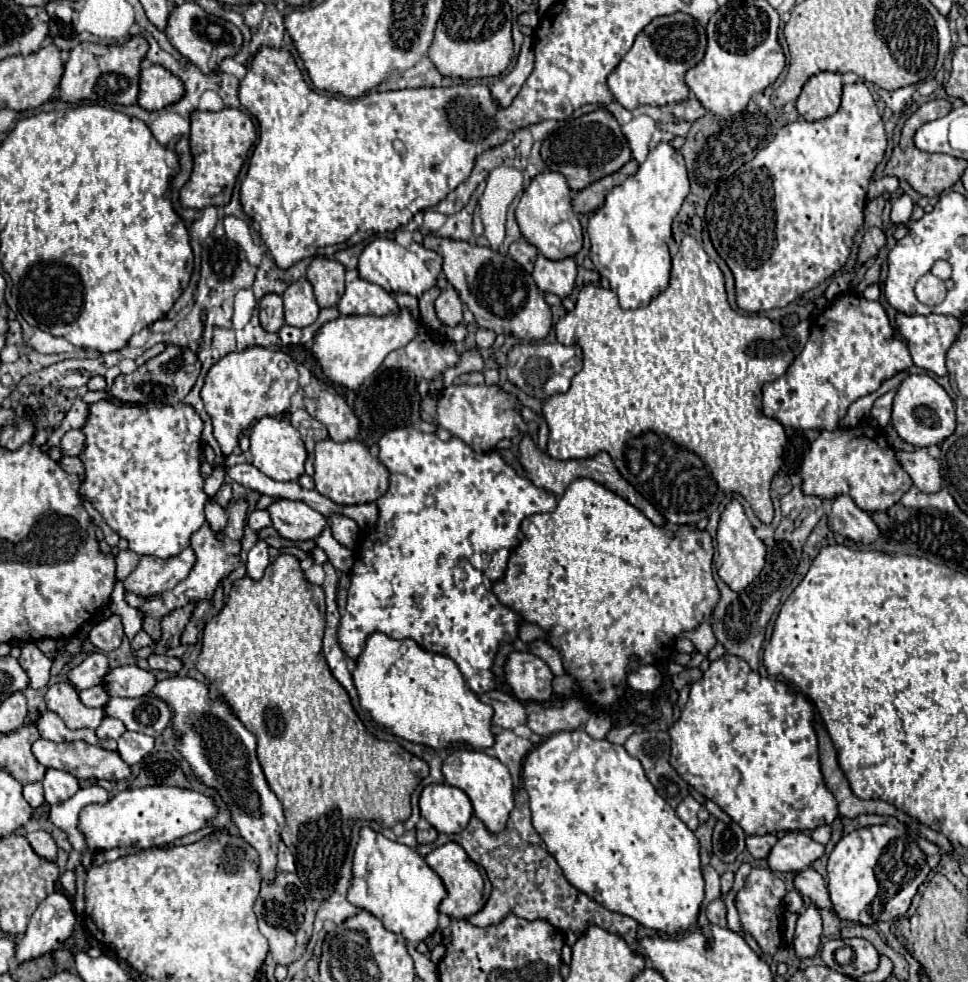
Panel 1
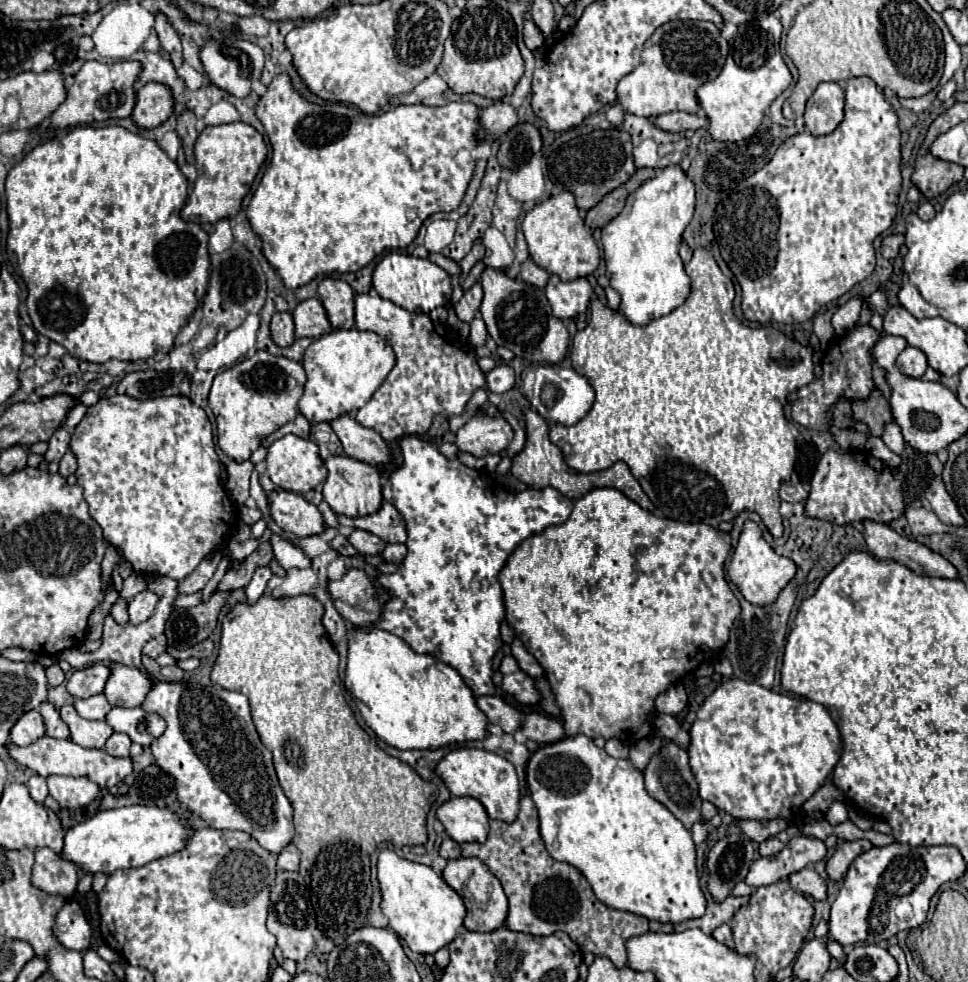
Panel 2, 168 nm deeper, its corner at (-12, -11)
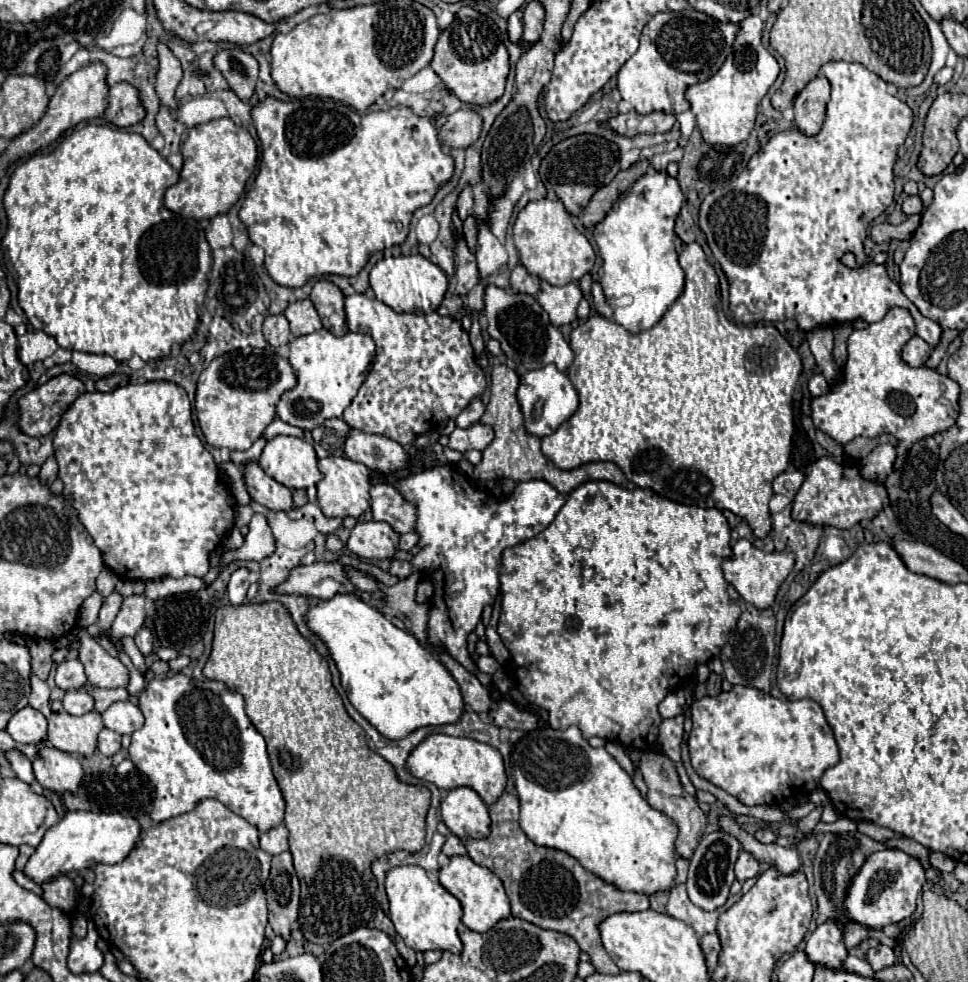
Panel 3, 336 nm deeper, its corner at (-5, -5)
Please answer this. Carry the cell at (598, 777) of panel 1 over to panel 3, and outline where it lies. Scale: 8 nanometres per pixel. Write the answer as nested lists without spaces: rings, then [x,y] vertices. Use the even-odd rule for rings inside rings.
[[[541,726],[527,732],[513,746],[511,756],[515,762],[515,790],[521,804],[519,824],[535,844],[571,854],[583,868],[601,876],[605,882],[617,884],[621,890],[635,890],[649,896],[675,886],[677,826],[665,814],[647,804],[647,800],[633,786],[631,776],[605,748],[589,746],[577,726],[567,730]]]

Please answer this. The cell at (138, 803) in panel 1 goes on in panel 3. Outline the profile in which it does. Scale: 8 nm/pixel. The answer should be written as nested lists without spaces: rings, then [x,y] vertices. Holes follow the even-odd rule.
[[[67,812],[59,824],[45,832],[41,844],[27,860],[23,874],[37,884],[45,884],[51,878],[73,870],[95,868],[97,864],[117,864],[133,850],[137,838],[139,822],[131,816],[119,812]]]

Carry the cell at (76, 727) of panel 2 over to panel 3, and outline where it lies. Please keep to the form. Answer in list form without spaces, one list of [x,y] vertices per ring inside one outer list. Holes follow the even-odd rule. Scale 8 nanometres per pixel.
[[[59,700],[51,702],[49,738],[47,738],[51,746],[67,754],[81,754],[89,758],[97,748],[97,734],[101,732],[101,728],[103,720],[97,712],[71,716],[63,710]]]

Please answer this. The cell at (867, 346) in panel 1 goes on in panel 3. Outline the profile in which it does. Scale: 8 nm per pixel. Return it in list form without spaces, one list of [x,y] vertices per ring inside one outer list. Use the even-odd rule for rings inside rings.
[[[913,336],[903,348],[903,360],[909,366],[923,366],[931,354],[931,348],[919,336]]]

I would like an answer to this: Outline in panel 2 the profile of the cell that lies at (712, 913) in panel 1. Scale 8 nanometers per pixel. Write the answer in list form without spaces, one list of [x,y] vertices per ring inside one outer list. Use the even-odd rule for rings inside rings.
[[[724,924],[724,926],[718,926],[714,932],[712,932],[712,936],[718,940],[718,942],[722,942],[722,944],[726,944],[726,946],[734,946],[734,938],[732,938],[732,928],[728,926],[728,924]]]

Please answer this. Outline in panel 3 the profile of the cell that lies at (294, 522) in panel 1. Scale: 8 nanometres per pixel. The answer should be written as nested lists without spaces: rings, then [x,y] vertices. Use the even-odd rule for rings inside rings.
[[[247,460],[243,464],[243,482],[251,500],[271,510],[289,510],[293,506],[291,490],[267,476],[255,460]]]

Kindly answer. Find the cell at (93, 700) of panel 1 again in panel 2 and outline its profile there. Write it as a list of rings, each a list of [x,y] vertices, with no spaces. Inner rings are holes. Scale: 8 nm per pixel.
[[[96,694],[96,696],[84,698],[84,700],[76,700],[74,708],[78,710],[78,714],[82,718],[88,718],[88,720],[104,720],[106,714],[112,710],[112,706],[104,698],[104,694]]]

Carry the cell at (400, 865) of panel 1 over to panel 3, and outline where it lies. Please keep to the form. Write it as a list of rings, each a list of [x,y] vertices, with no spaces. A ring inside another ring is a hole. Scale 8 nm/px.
[[[397,866],[387,872],[385,880],[387,896],[389,896],[389,916],[397,934],[405,940],[405,944],[413,950],[441,950],[461,954],[463,944],[457,936],[457,928],[461,924],[461,904],[449,894],[439,882],[429,880],[427,872],[421,866]]]

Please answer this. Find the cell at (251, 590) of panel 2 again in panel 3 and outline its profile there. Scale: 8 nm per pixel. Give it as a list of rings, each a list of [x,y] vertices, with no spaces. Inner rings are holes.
[[[239,568],[231,574],[231,580],[227,584],[227,598],[233,606],[239,606],[243,604],[245,600],[245,594],[247,594],[247,588],[249,588],[249,570],[247,568]]]

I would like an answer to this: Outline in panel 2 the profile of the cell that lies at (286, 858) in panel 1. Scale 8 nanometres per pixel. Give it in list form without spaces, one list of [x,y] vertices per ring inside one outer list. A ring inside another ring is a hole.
[[[288,844],[288,846],[278,854],[278,866],[280,866],[282,870],[294,872],[294,870],[298,870],[298,864],[300,864],[300,852],[296,850],[294,844]]]

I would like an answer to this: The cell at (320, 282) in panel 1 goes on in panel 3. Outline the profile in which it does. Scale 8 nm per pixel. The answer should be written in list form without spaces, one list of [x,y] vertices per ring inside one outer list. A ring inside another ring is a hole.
[[[329,280],[315,282],[311,290],[311,302],[323,322],[323,326],[335,336],[343,336],[347,332],[345,312],[343,312],[343,292],[331,284]]]

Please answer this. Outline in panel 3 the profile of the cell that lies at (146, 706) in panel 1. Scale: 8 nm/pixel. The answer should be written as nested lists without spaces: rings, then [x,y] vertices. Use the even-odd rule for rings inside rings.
[[[115,702],[111,708],[107,708],[103,714],[105,728],[117,732],[117,734],[133,734],[143,726],[143,714],[141,710],[131,702]]]

